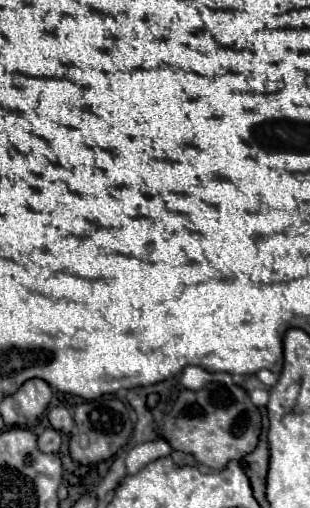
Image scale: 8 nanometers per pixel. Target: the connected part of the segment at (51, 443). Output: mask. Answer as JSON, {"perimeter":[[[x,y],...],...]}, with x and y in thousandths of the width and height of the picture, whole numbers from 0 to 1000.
{"perimeter":[[[158,843],[126,858],[119,878],[132,882],[132,890],[184,890],[197,882],[197,850]]]}

